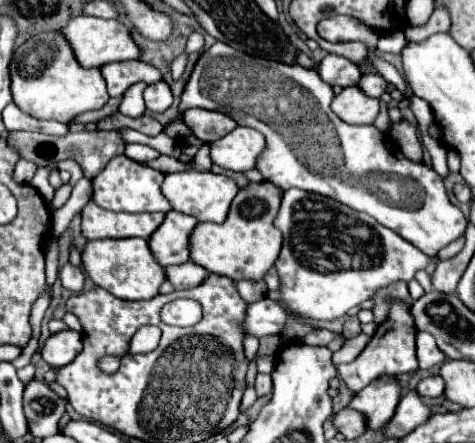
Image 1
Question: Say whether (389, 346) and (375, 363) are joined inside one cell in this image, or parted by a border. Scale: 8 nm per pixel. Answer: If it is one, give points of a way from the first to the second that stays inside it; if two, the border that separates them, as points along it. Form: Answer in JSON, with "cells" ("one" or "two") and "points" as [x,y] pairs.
{"cells":"one","points":[[384,358]]}

